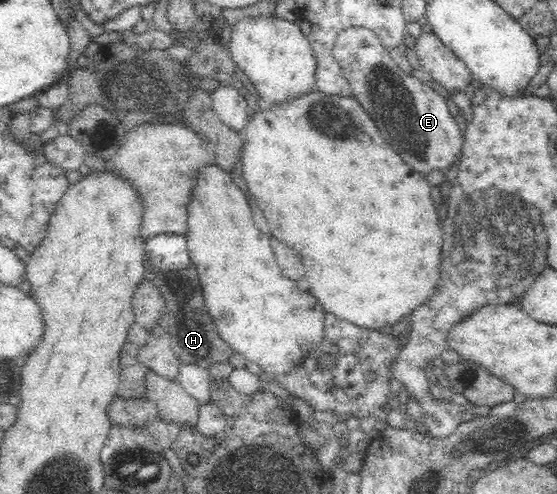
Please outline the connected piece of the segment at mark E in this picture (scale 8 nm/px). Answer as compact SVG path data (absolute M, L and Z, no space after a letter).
M346 26L336 35L332 46L333 59L340 66L342 75L351 89L351 96L364 108L374 120L380 135L386 143L402 157L418 173L446 173L454 167L463 155L465 132L462 123L456 122L446 106L446 100L439 95L430 84L408 74L392 59L390 52L384 47L381 39L364 26Z

